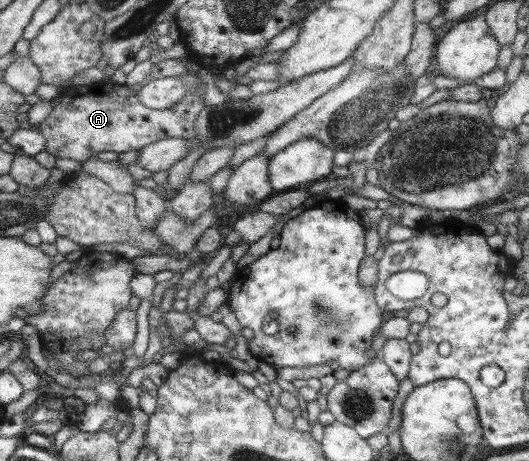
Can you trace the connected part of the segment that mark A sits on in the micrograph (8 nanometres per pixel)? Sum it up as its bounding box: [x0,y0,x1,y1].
[38,58,207,163]

